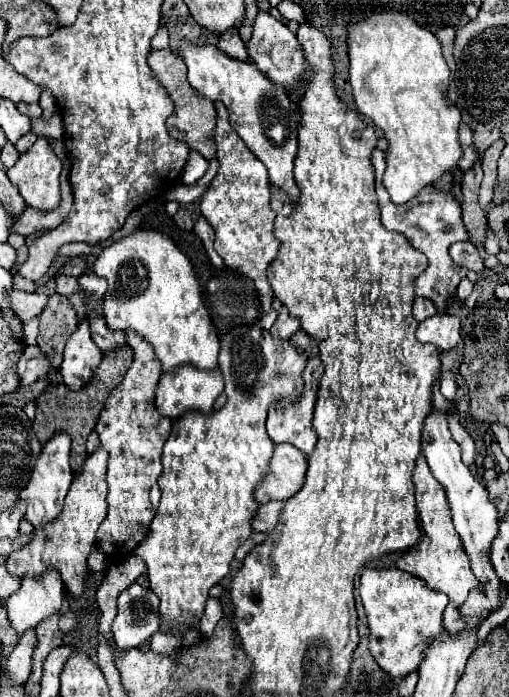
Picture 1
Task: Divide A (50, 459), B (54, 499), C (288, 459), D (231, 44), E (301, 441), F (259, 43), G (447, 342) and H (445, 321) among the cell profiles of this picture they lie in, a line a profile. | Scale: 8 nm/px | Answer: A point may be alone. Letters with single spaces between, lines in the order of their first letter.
A B
C
D
E
F
G H

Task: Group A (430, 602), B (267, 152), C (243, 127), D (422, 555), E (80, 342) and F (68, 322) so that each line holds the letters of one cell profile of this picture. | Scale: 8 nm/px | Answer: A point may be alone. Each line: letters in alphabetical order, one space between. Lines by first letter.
A
B C
D
E
F

